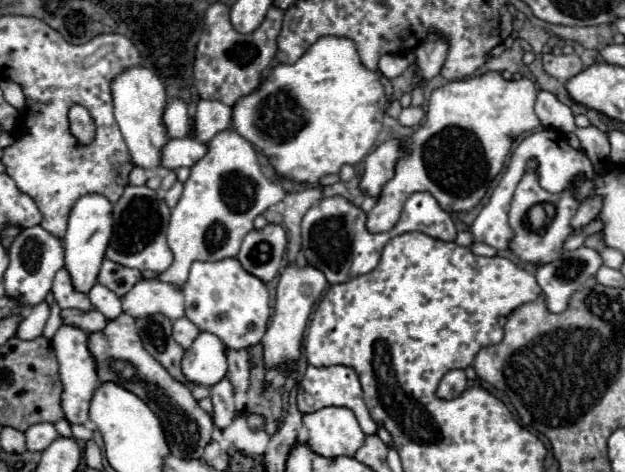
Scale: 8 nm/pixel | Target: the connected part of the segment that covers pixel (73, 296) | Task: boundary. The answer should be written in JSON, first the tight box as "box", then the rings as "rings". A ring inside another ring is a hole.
{"box":[52,268,92,312],"rings":[[[60,268],[56,272],[52,292],[54,292],[54,298],[60,304],[60,308],[82,308],[84,312],[86,312],[86,308],[92,308],[88,296],[84,292],[78,292],[72,286],[72,280],[70,280],[70,274],[66,268]]]}

